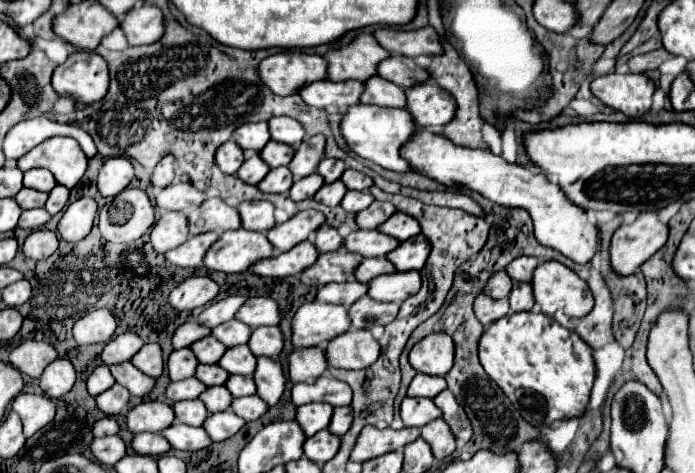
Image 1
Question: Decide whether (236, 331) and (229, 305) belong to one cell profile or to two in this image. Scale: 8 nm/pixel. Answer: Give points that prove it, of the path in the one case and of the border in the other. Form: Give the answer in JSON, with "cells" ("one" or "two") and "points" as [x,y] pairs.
{"cells":"two","points":[[211,329],[214,329],[215,327],[218,327],[219,325],[222,325],[223,323],[226,323],[227,321],[230,321],[234,318]]}

